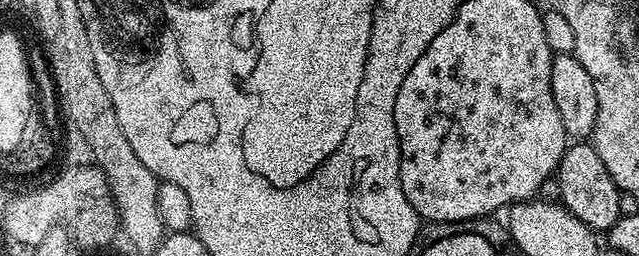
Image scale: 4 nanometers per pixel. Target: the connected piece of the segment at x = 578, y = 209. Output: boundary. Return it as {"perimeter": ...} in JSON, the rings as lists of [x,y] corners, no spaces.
{"perimeter":[[[574,141],[567,146],[556,172],[556,180],[560,187],[560,202],[570,210],[572,217],[588,225],[595,233],[608,233],[612,225],[616,225],[622,215],[622,192],[619,191],[616,181],[612,181],[612,173],[604,169],[604,161],[600,161],[593,142]]]}

